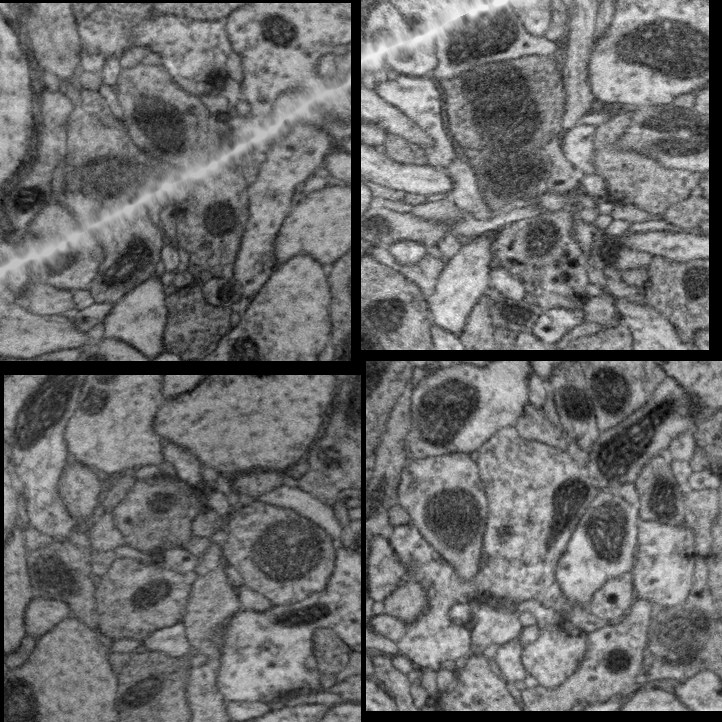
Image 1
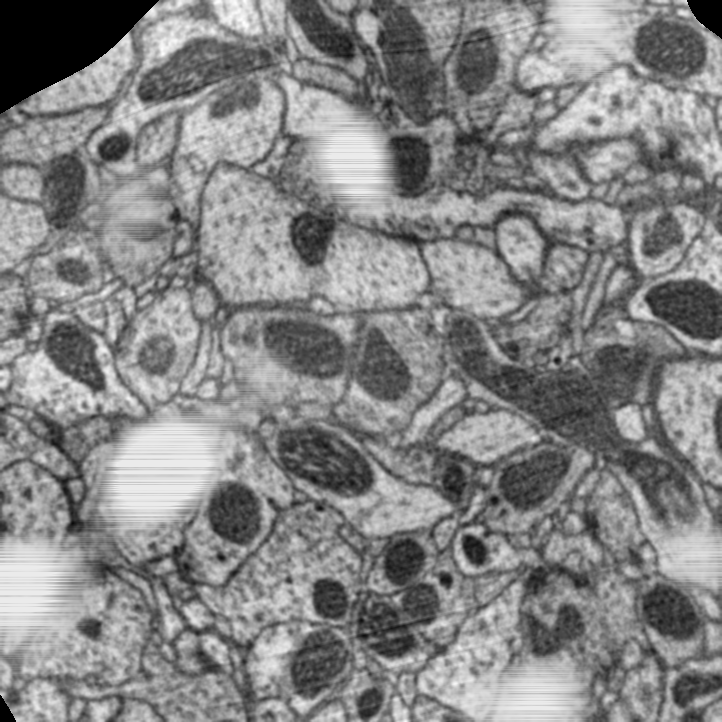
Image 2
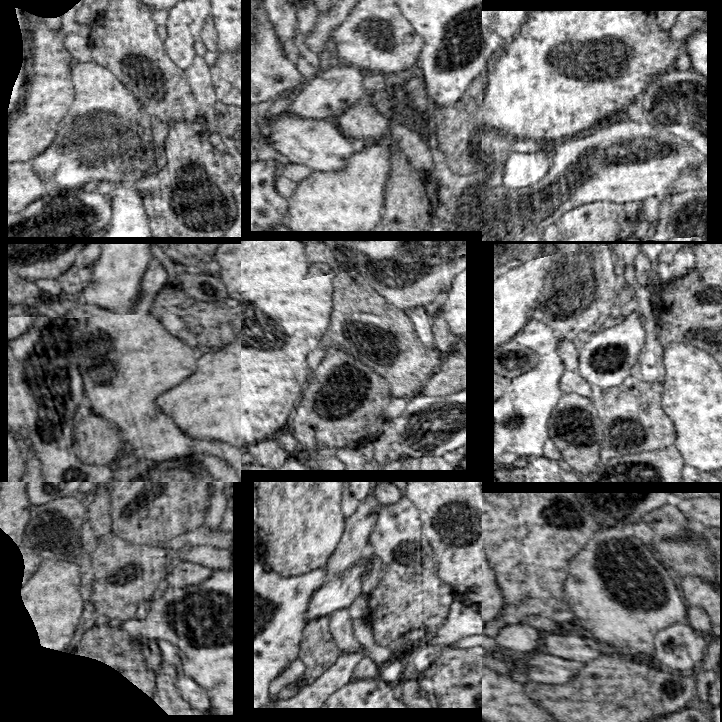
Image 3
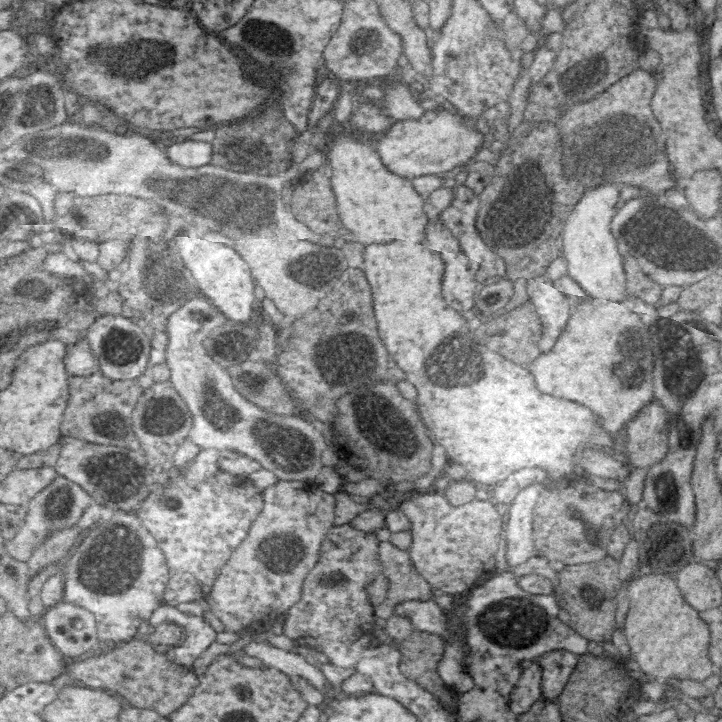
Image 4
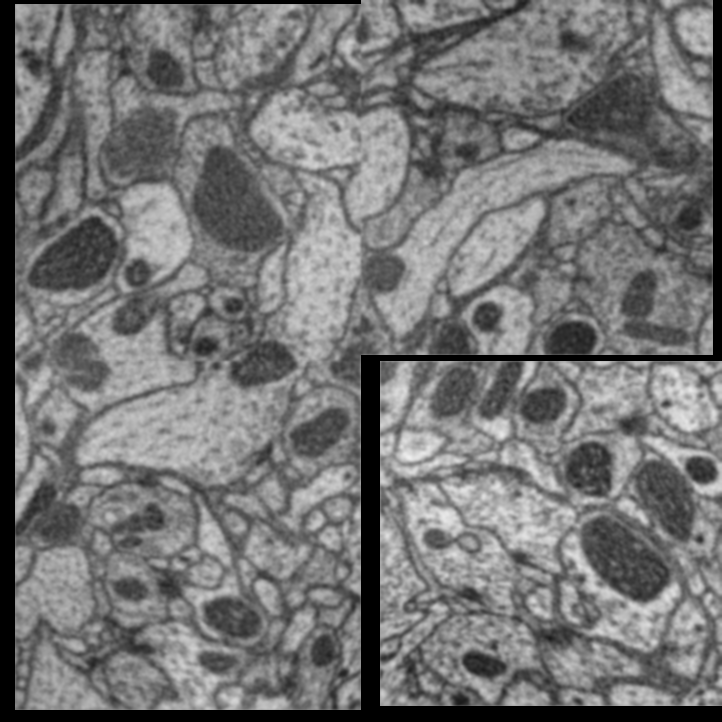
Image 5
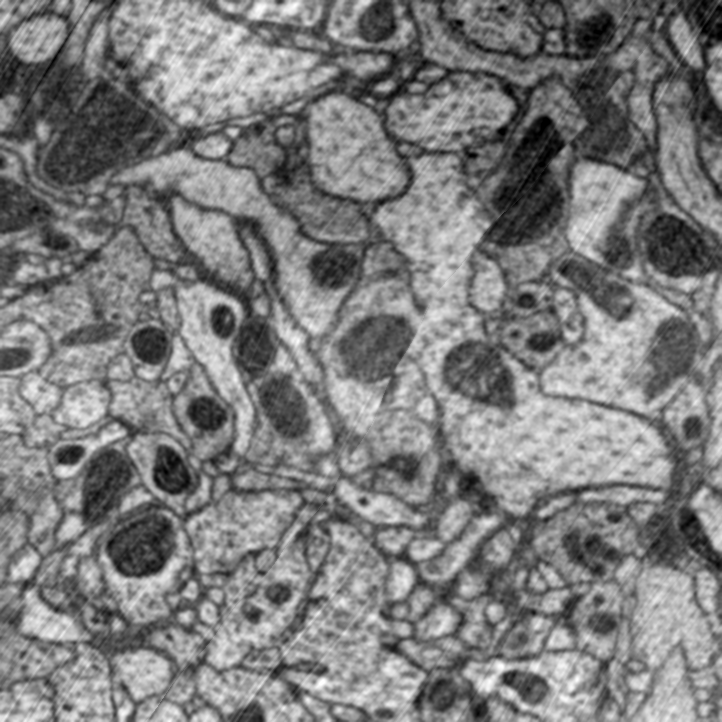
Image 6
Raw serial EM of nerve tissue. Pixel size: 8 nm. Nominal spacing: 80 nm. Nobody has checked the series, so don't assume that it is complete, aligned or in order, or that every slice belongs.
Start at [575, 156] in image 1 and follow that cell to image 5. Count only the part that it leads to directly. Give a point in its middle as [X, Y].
[516, 138]

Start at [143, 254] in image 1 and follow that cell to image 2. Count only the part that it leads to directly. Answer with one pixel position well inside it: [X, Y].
[333, 79]

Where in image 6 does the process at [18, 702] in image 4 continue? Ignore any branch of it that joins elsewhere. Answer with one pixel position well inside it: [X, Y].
[85, 713]

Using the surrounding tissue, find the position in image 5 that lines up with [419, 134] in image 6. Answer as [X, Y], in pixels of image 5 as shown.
[333, 152]

